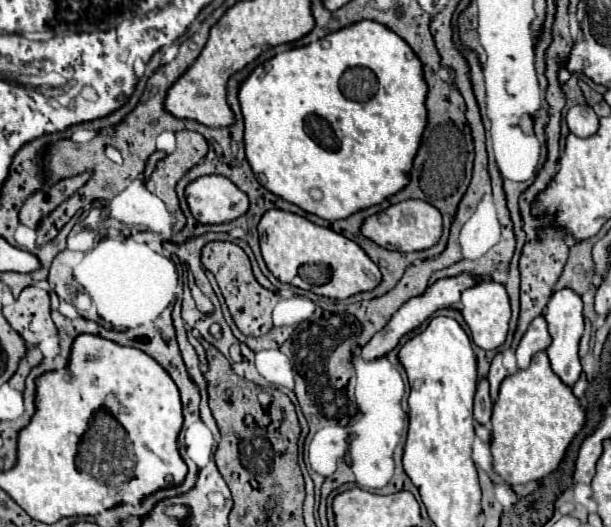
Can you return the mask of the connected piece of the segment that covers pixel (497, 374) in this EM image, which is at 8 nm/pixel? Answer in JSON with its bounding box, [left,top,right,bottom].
[488,350,508,400]

